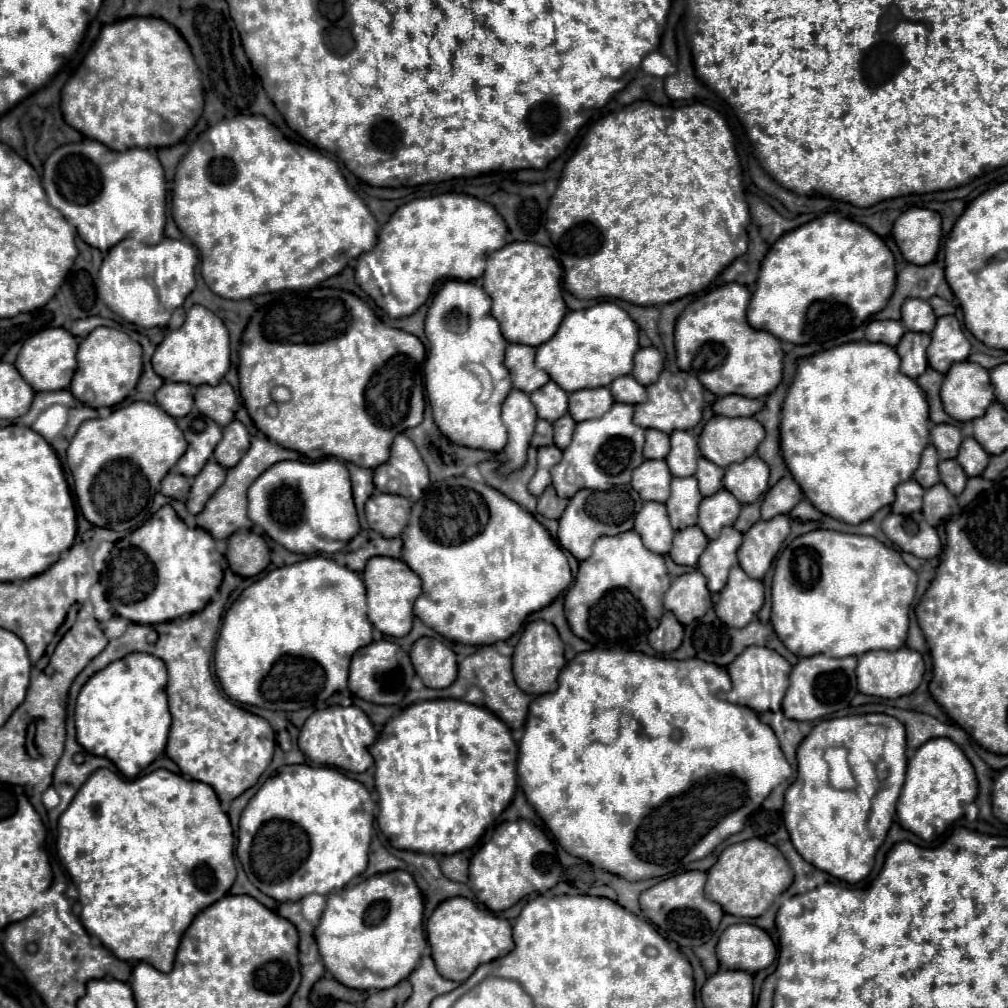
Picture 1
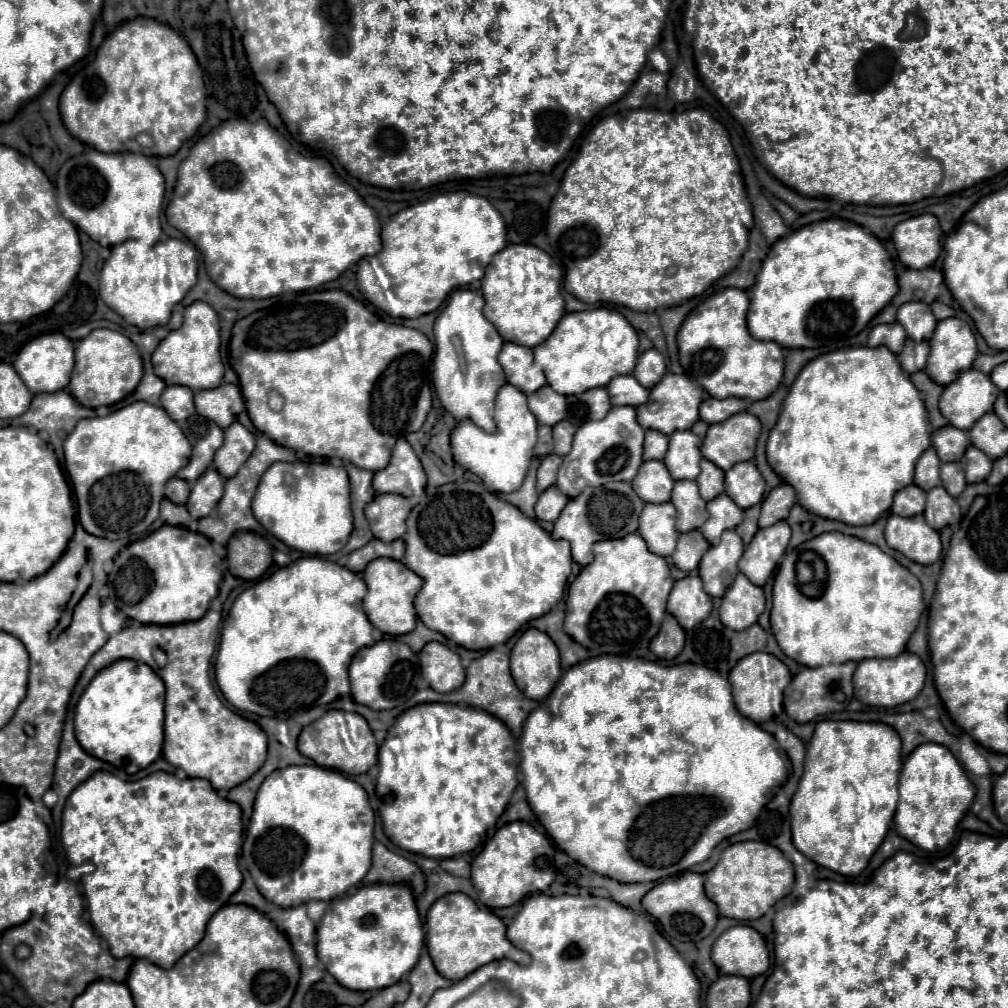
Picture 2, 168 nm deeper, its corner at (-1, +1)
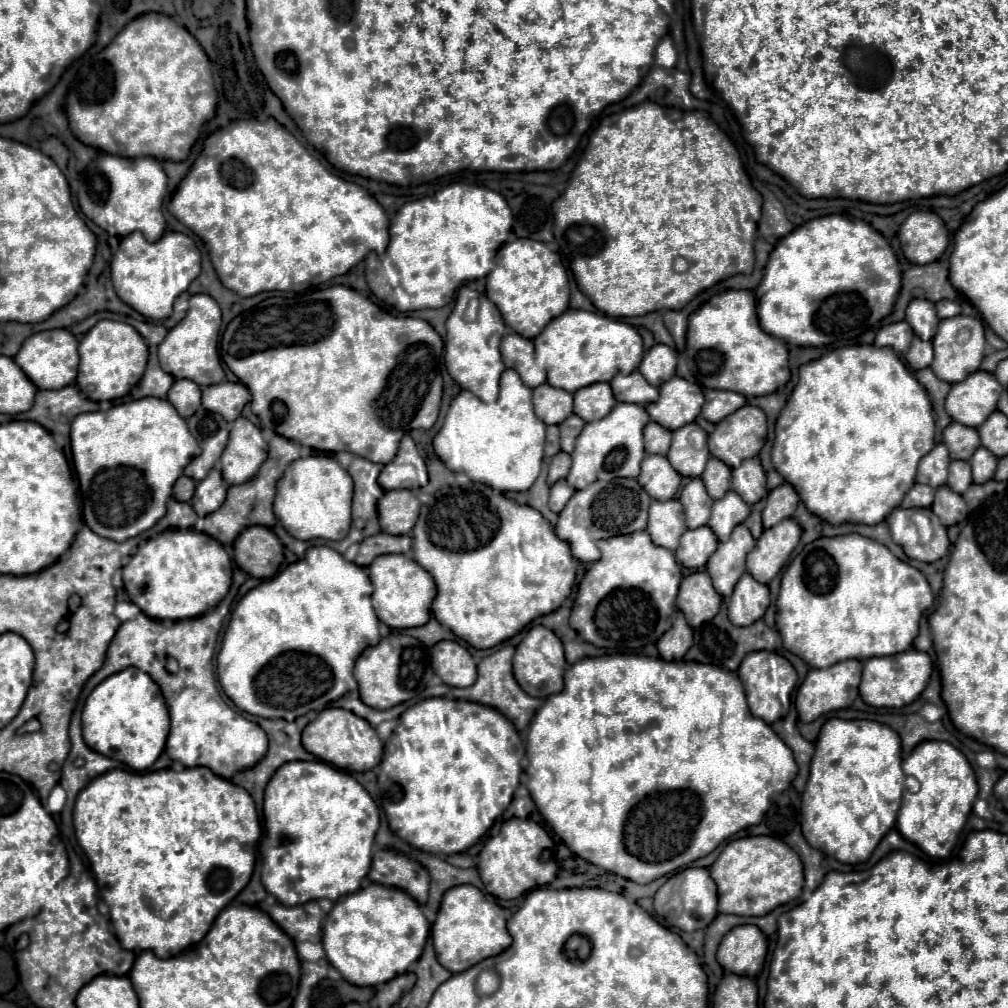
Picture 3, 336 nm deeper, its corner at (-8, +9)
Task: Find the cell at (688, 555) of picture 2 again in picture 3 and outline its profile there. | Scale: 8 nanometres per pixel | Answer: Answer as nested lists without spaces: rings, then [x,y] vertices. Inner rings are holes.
[[[700,526],[700,530],[686,530],[682,534],[674,556],[686,568],[704,568],[716,546],[718,538],[712,534],[712,530],[708,530],[708,526]]]

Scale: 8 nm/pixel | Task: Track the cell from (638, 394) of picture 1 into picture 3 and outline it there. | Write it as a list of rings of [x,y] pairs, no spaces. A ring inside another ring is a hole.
[[[634,370],[628,376],[616,374],[616,378],[612,378],[610,386],[612,386],[614,398],[618,402],[646,406],[650,402],[656,402],[656,398],[658,398],[658,388],[648,386],[648,382],[644,382],[644,376],[638,370]]]

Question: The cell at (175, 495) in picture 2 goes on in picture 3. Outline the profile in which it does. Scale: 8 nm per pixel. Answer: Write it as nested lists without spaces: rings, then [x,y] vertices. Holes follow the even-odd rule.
[[[180,476],[180,478],[176,480],[176,484],[174,484],[174,500],[178,500],[178,502],[188,502],[188,500],[192,498],[192,494],[194,494],[194,488],[196,488],[196,484],[194,484],[192,478]]]

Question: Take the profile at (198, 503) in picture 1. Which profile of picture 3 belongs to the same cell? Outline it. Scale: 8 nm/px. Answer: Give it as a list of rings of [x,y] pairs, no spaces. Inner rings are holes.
[[[214,468],[214,470],[210,470],[208,478],[204,478],[204,482],[198,482],[190,504],[196,510],[196,514],[200,518],[204,518],[206,514],[218,510],[220,504],[224,502],[224,498],[226,498],[226,484],[224,484],[220,470]]]

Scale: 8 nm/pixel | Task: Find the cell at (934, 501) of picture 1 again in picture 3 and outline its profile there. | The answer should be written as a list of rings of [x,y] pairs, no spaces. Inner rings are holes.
[[[948,486],[936,488],[936,498],[932,504],[932,512],[940,518],[944,526],[954,526],[964,520],[966,512],[966,502],[960,494],[948,490]]]

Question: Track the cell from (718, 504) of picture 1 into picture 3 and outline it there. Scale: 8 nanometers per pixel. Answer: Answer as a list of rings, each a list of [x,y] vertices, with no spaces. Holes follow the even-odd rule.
[[[730,490],[724,498],[714,500],[712,518],[710,518],[708,526],[718,536],[720,542],[726,542],[730,538],[734,526],[742,524],[748,518],[748,514],[750,514],[750,506],[738,494],[732,494],[732,490]]]

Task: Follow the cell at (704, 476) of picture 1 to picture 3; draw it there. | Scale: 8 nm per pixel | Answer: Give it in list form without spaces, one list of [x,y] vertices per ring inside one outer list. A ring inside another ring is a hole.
[[[710,458],[708,460],[708,464],[706,464],[706,470],[704,470],[704,474],[700,476],[702,478],[702,482],[706,484],[706,490],[708,490],[708,494],[714,498],[714,500],[718,500],[718,498],[722,498],[728,490],[730,490],[730,468],[724,464],[724,462],[720,462],[718,458]]]

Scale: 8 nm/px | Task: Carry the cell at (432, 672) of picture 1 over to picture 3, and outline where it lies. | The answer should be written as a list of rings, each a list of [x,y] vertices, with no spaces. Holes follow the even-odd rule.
[[[438,642],[432,648],[432,668],[448,686],[472,686],[476,682],[476,664],[458,642]]]

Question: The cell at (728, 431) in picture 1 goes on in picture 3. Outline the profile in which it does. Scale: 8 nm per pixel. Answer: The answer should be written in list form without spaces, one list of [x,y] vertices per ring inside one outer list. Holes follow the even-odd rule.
[[[746,404],[740,410],[736,410],[736,414],[730,414],[728,418],[724,418],[724,422],[716,424],[716,430],[708,438],[708,448],[710,448],[712,456],[722,460],[730,468],[736,468],[736,466],[740,466],[742,460],[754,458],[760,452],[760,448],[764,446],[764,440],[766,440],[766,432],[768,432],[766,414],[760,408]]]

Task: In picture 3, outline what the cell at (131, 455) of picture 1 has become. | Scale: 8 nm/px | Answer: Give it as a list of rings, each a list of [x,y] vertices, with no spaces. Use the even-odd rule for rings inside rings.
[[[142,398],[116,404],[106,412],[80,414],[70,424],[70,442],[80,484],[84,520],[96,534],[114,542],[124,542],[138,536],[166,514],[166,502],[172,494],[176,478],[180,478],[184,466],[200,454],[200,446],[196,438],[192,438],[184,418],[176,414],[176,408],[168,400],[160,398]]]

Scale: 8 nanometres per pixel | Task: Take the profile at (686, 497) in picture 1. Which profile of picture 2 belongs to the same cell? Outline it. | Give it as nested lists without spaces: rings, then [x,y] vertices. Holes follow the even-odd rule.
[[[695,480],[675,482],[671,504],[677,510],[677,530],[695,530],[705,524],[705,500],[697,490]]]

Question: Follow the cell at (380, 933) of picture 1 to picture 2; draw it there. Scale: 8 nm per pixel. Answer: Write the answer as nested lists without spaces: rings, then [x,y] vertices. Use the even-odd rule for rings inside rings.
[[[407,882],[397,884],[369,884],[355,892],[337,896],[329,902],[325,916],[317,926],[317,956],[325,964],[327,972],[349,990],[381,990],[397,984],[419,960],[423,948],[423,924],[415,906],[413,890]]]

